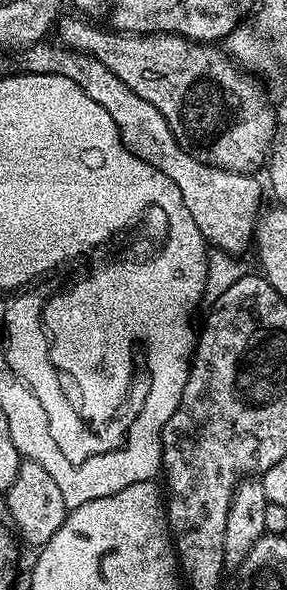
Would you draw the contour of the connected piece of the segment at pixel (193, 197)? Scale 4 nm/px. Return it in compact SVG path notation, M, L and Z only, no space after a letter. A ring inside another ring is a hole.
M44 39L26 46L21 53L22 68L28 73L52 73L73 79L73 83L77 83L77 87L81 87L81 91L93 99L93 103L109 111L109 119L113 119L119 128L127 148L149 163L155 173L168 177L173 188L181 191L185 207L189 207L189 215L193 215L193 223L201 227L201 235L207 242L216 250L234 255L243 255L247 248L250 250L255 235L255 222L265 205L264 182L262 185L251 173L234 173L199 160L177 143L173 131L165 123L165 115L161 115L153 103L141 99L137 91L125 87L125 83L121 83L121 79L117 79L117 75L113 75L113 71L109 71L101 59L70 49L62 43L50 45L49 42Z

